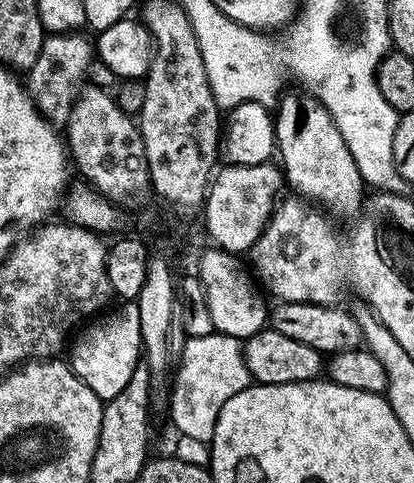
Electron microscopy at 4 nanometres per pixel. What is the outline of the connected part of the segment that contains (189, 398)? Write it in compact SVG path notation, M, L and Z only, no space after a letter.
M218 332L208 337L187 338L178 356L180 363L177 362L174 371L176 377L170 397L170 415L179 434L205 443L214 438L220 409L252 383L242 348L241 340Z

